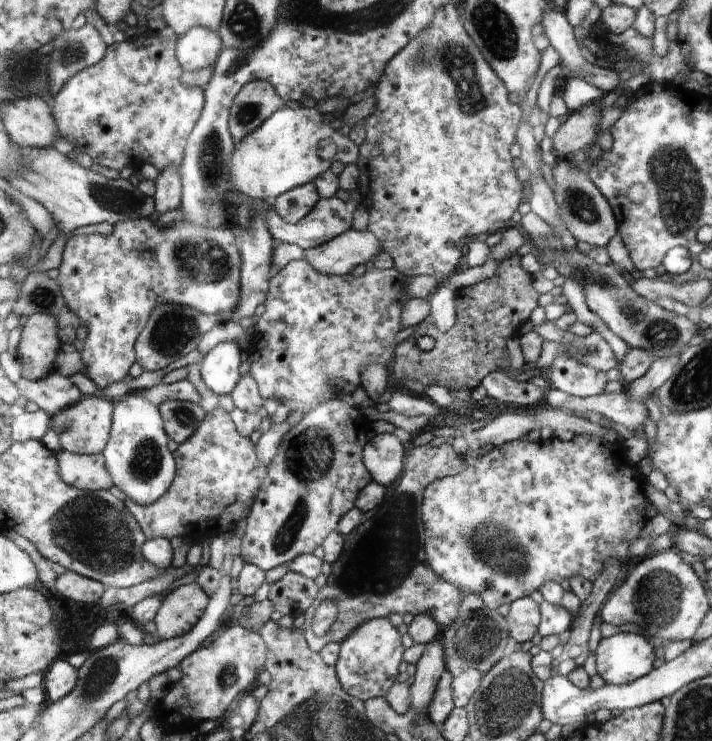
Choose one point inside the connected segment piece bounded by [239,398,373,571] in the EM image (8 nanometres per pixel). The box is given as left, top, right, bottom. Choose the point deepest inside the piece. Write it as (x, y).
(314, 479)

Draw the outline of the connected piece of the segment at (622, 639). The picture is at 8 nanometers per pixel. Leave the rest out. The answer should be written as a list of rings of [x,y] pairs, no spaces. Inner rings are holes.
[[[619,633],[601,638],[594,651],[597,673],[606,684],[632,684],[654,669],[656,652],[652,640],[632,638],[632,633]]]

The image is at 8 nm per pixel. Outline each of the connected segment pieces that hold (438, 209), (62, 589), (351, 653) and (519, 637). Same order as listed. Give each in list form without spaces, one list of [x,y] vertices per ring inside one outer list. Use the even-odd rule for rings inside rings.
[[[444,4],[437,9],[433,22],[428,29],[422,30],[418,37],[413,38],[406,50],[394,58],[394,62],[389,62],[386,68],[386,78],[382,82],[378,81],[371,91],[376,104],[374,112],[367,115],[364,122],[366,138],[361,144],[361,157],[356,165],[360,168],[357,191],[362,196],[364,204],[369,212],[369,223],[367,230],[372,232],[378,242],[382,244],[382,254],[390,254],[394,262],[394,268],[406,274],[408,277],[426,275],[434,276],[436,280],[443,283],[444,276],[449,276],[462,258],[462,248],[468,238],[474,239],[478,234],[502,234],[503,231],[514,227],[514,214],[522,210],[522,202],[526,202],[526,182],[520,182],[518,176],[518,158],[510,156],[510,146],[516,142],[516,126],[520,124],[521,110],[517,104],[513,104],[508,99],[509,91],[506,90],[505,83],[498,78],[493,67],[486,62],[478,46],[474,46],[473,39],[469,32],[465,30],[465,22],[460,22],[460,16],[454,8],[454,4]]]
[[[68,571],[59,576],[57,590],[67,599],[78,600],[84,604],[96,604],[105,590],[100,582],[80,576],[78,572]]]
[[[373,618],[358,626],[344,642],[339,644],[338,664],[335,668],[341,685],[354,698],[368,701],[388,693],[398,676],[402,660],[402,642],[398,630],[386,618]]]
[[[531,597],[519,598],[510,603],[508,620],[509,636],[518,647],[528,640],[540,629],[541,610],[538,603]]]

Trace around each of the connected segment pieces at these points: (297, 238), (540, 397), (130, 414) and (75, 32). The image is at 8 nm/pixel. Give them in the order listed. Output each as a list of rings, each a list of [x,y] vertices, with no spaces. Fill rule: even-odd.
[[[336,195],[332,198],[321,198],[317,202],[317,205],[310,210],[310,214],[307,214],[296,224],[286,222],[280,215],[277,214],[272,203],[269,203],[269,201],[254,199],[249,212],[250,219],[262,218],[262,220],[264,220],[266,230],[269,230],[270,234],[274,235],[274,238],[278,238],[280,243],[293,244],[303,248],[304,250],[330,242],[330,240],[336,238],[336,236],[340,236],[348,229],[352,229],[353,222],[353,209],[350,208],[344,201],[338,199]]]
[[[492,372],[482,380],[482,385],[490,397],[505,403],[518,404],[522,408],[534,408],[544,401],[546,390],[531,381],[515,382],[506,372]]]
[[[130,393],[115,401],[112,436],[102,452],[113,485],[126,494],[127,500],[134,500],[138,504],[154,504],[168,492],[177,476],[177,462],[166,446],[168,432],[164,419],[160,418],[160,408],[138,396],[138,393]]]
[[[87,23],[81,28],[66,30],[51,47],[52,95],[49,99],[56,98],[78,72],[96,66],[109,50],[96,26]]]

